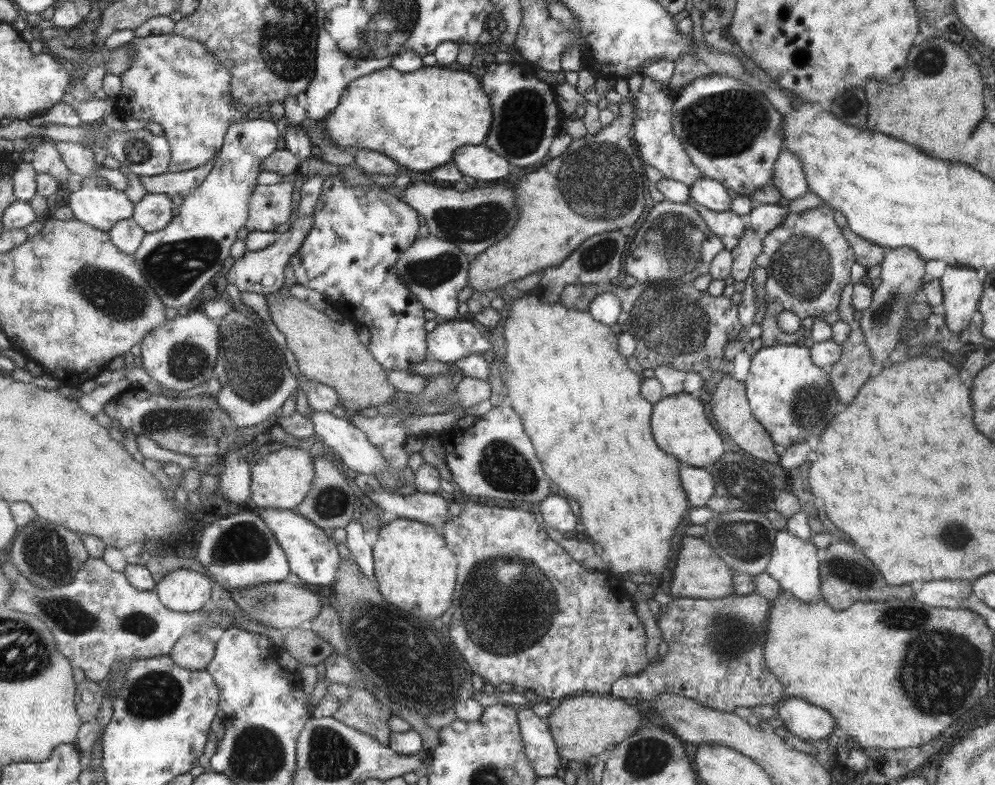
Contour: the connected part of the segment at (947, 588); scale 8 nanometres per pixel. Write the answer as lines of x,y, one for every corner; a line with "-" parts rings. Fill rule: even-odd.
929,580
921,588
915,588
913,598
933,608
959,609
959,606
970,593
970,584
960,587
957,582
949,580

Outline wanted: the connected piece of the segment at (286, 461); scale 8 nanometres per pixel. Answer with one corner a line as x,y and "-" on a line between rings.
282,447
276,451
263,451
259,462
250,468
250,495
248,499
257,508
294,511
309,492
316,474
308,452
296,447

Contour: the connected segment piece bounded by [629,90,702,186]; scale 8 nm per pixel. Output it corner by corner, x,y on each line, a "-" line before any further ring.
658,90
651,95
647,95
639,91
635,92
635,94
629,94
629,96
633,96
633,105
636,108
636,110
634,110
634,141
638,146
639,154
643,155
644,164
658,170
666,179
671,179
687,186
693,184
698,178
701,178
701,171
690,161
690,157
686,153
685,147
679,142
679,139
675,138
673,126
671,126
670,123
670,110
671,105
674,105
675,102
675,92
669,90
665,95
661,90

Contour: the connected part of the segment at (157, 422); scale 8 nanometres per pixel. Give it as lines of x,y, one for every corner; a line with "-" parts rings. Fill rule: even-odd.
139,389
131,394
125,392
121,398
111,402
109,416
121,422
123,432
131,432
136,437
145,436
165,450
189,457
199,455
218,456
218,440
223,437
221,418
225,416
218,403
208,393
192,397
169,398
162,394
149,394

